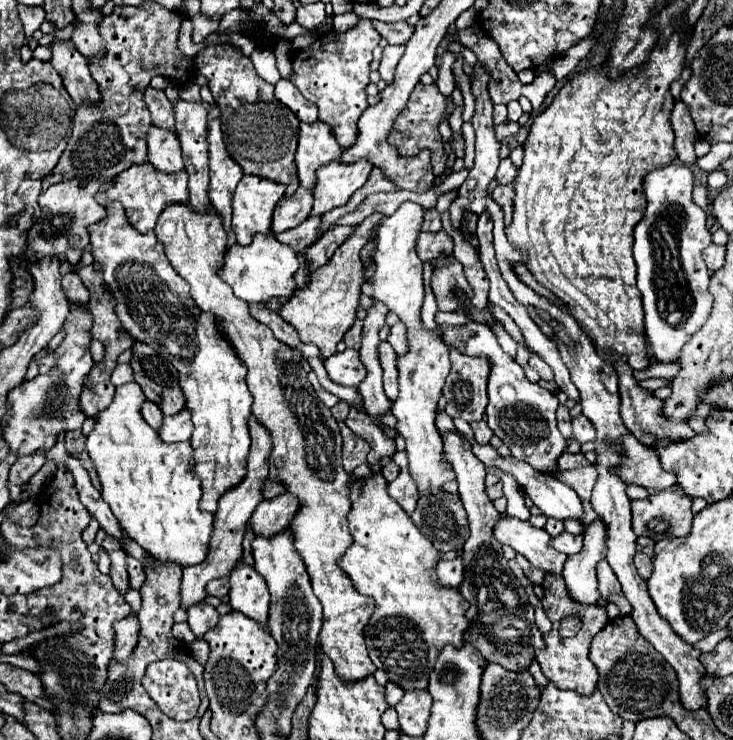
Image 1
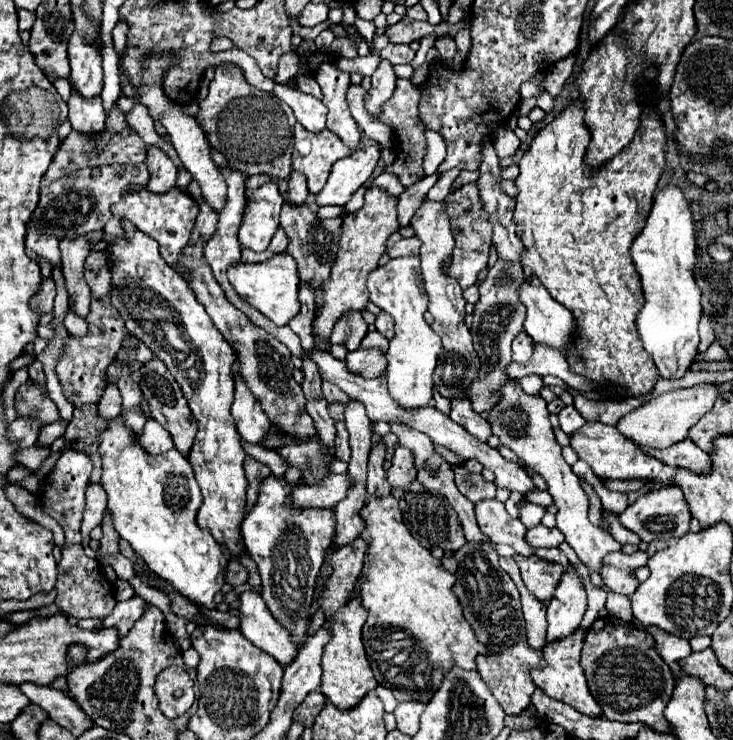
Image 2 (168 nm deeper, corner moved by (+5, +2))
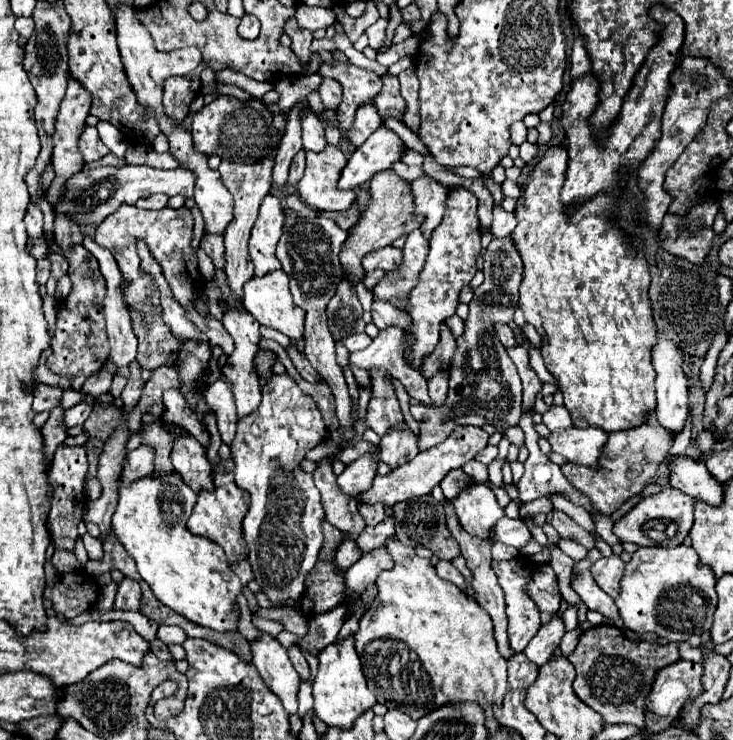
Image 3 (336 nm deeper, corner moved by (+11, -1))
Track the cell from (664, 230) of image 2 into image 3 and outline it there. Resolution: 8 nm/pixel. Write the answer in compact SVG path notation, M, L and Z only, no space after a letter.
M657 333L657 343L653 347L653 367L657 371L657 421L665 427L665 431L679 434L685 427L687 421L687 377L683 371L683 353L681 349L669 341L667 337L663 337L661 333Z

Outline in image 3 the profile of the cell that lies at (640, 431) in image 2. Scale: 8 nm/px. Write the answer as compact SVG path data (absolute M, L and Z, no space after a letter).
M651 411L647 425L643 423L635 429L615 431L613 435L607 435L605 451L601 453L601 461L605 461L605 463L601 463L601 467L591 469L585 465L565 461L561 465L561 471L565 473L569 483L573 483L573 487L577 487L577 491L585 491L585 495L589 495L589 501L593 503L593 507L589 509L591 515L595 515L595 513L613 515L613 511L617 511L629 497L639 495L645 489L645 485L651 483L661 461L667 457L671 443L673 443L673 435L667 433L657 423L655 411Z

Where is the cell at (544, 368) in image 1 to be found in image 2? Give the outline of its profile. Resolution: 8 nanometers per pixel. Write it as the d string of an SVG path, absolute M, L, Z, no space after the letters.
M521 332L513 340L513 360L515 362L527 362L531 358L531 354L533 354L533 342L525 332Z

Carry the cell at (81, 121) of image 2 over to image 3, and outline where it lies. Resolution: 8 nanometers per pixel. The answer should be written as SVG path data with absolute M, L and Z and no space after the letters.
M85 127L83 129L83 135L79 139L79 151L81 151L81 155L85 157L87 163L97 161L97 159L101 159L109 153L109 149L101 143L95 127Z

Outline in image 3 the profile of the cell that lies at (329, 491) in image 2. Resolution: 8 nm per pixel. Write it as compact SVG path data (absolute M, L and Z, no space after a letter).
M367 453L359 459L355 459L351 465L345 467L345 471L337 477L337 483L343 493L349 497L357 497L359 493L367 491L377 475L377 459Z

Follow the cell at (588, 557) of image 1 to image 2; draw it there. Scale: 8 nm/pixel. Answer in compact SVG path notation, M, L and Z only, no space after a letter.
M569 564L565 568L563 582L559 582L555 596L547 606L547 620L549 620L547 642L559 640L563 636L569 636L573 630L577 630L585 610L587 610L585 584L575 572L575 566Z

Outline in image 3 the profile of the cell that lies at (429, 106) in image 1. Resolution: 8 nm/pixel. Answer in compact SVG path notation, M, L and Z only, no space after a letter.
M393 75L383 77L383 89L375 97L373 105L377 107L381 117L395 117L403 119L405 113L405 99L399 93L399 81Z

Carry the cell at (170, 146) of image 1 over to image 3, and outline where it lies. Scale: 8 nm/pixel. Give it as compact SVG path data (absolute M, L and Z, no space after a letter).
M149 195L149 197L143 197L135 203L135 207L139 209L151 209L151 211L157 211L157 209L163 209L167 207L167 201L169 197L167 195Z

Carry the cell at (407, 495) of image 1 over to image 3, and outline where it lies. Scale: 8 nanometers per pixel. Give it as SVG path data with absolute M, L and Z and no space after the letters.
M409 425L405 427L391 427L379 443L379 451L381 451L381 461L387 463L391 469L411 461L419 451L417 451L417 437L413 435L413 431L409 429Z

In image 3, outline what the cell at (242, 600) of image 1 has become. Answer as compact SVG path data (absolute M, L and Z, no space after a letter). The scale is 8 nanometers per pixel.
M261 633L261 637L251 643L251 651L253 665L257 667L263 683L267 683L269 691L281 699L289 713L295 713L301 679L287 657L287 649L275 637Z

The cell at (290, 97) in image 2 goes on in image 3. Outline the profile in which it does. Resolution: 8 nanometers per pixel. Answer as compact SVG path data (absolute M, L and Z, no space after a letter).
M305 111L305 117L301 119L303 123L303 149L305 151L323 151L327 141L325 141L325 129L323 123L317 119L313 111Z

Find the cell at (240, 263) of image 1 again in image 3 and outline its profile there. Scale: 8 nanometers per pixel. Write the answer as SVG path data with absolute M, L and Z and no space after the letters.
M273 271L265 277L253 277L249 283L245 283L243 305L261 325L271 327L275 331L281 331L291 341L303 339L305 311L293 303L293 297L291 297L291 291L289 291L289 279L287 279L285 271Z

